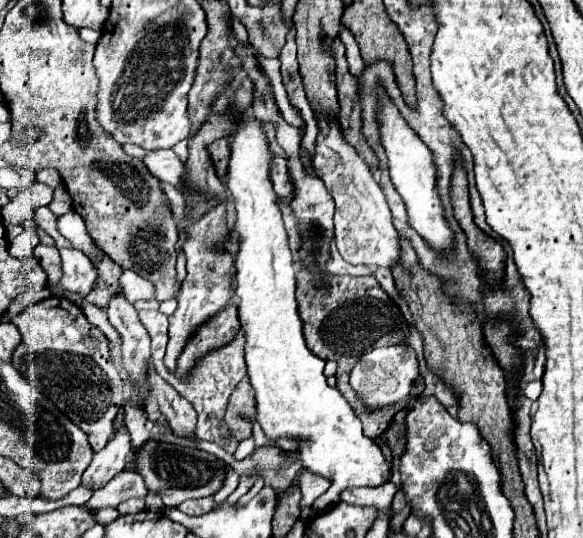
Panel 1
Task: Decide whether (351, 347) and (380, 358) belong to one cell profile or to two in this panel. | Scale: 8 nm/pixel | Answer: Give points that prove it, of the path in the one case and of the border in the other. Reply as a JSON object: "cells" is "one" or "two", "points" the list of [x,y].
{"cells":"two","points":[[408,344],[383,346],[366,353],[357,362],[349,378],[351,388],[355,391]]}

